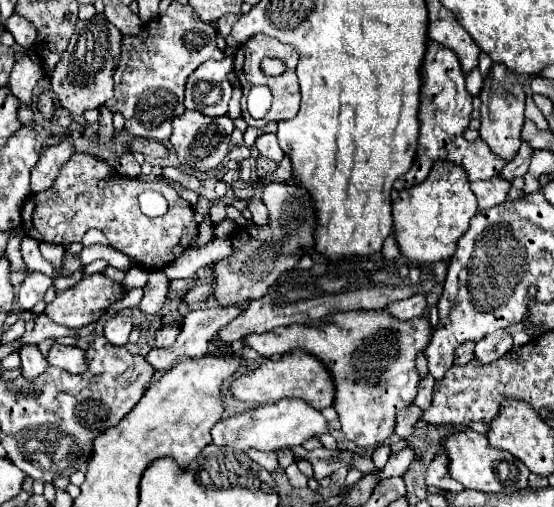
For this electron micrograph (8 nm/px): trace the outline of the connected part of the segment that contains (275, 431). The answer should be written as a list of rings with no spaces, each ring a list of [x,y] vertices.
[[[280,400],[274,404],[252,408],[242,414],[234,414],[226,420],[220,420],[212,428],[212,438],[214,438],[214,444],[232,446],[240,452],[246,452],[248,448],[272,452],[286,446],[288,448],[300,446],[304,440],[314,438],[314,434],[324,434],[324,432],[328,432],[328,422],[318,410],[304,404],[302,400]]]

